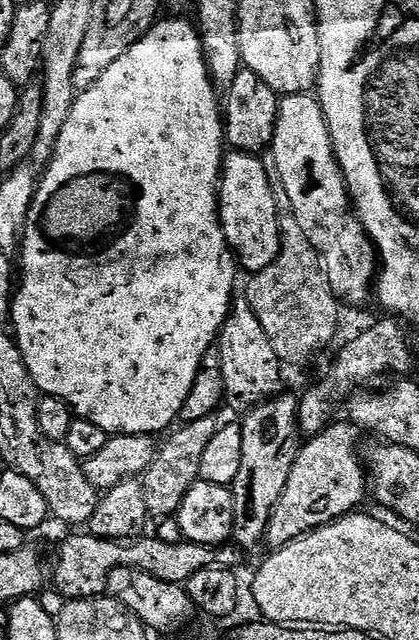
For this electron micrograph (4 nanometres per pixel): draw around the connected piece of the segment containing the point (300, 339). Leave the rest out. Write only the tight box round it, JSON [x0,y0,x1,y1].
[247,223,342,366]

